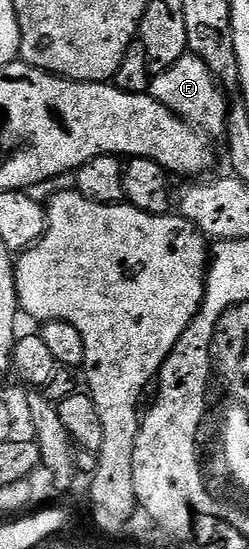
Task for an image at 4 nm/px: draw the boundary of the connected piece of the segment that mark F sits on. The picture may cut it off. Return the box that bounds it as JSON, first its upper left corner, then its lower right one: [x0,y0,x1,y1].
[150,55,229,138]

